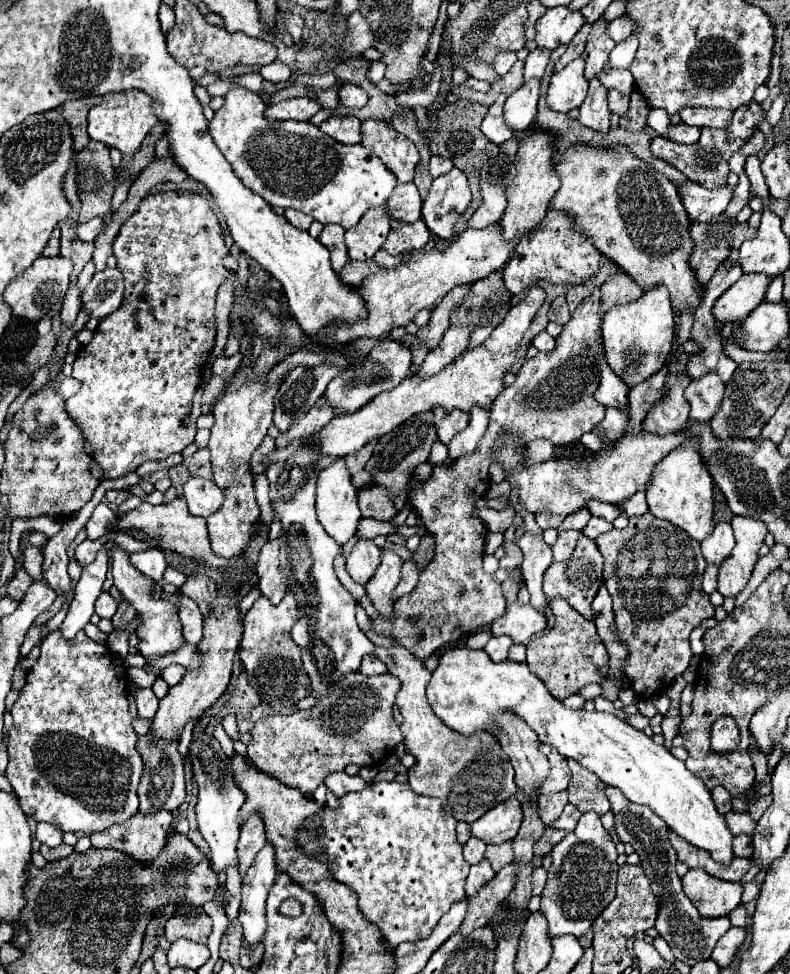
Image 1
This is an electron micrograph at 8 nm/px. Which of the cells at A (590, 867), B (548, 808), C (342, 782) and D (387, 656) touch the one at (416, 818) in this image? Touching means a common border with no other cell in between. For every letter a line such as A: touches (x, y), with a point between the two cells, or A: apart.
A: apart
B: apart
C: touches (352, 791)
D: touches (432, 797)

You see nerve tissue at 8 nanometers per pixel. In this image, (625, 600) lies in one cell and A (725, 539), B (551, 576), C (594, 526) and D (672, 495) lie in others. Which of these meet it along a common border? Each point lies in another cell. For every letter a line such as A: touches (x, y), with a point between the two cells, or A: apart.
A: touches (702, 554)
B: touches (603, 560)
C: touches (603, 532)
D: touches (675, 526)

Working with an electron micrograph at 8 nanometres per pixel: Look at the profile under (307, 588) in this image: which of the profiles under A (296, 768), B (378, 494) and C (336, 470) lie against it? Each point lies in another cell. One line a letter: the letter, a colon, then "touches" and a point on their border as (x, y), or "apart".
A: touches (318, 697)
B: apart
C: touches (317, 515)

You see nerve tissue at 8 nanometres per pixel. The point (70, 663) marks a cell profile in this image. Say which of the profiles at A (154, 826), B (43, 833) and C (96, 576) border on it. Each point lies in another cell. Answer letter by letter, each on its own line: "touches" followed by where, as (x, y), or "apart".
A: touches (114, 824)
B: touches (51, 824)
C: touches (68, 638)

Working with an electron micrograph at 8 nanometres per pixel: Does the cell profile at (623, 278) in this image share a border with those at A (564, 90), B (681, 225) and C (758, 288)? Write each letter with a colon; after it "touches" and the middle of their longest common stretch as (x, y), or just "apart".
A: apart
B: touches (633, 279)
C: apart

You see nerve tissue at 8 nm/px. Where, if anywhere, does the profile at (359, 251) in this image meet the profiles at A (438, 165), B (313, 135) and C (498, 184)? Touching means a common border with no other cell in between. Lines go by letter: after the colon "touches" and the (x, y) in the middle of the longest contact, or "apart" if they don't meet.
A: apart
B: touches (362, 214)
C: apart

